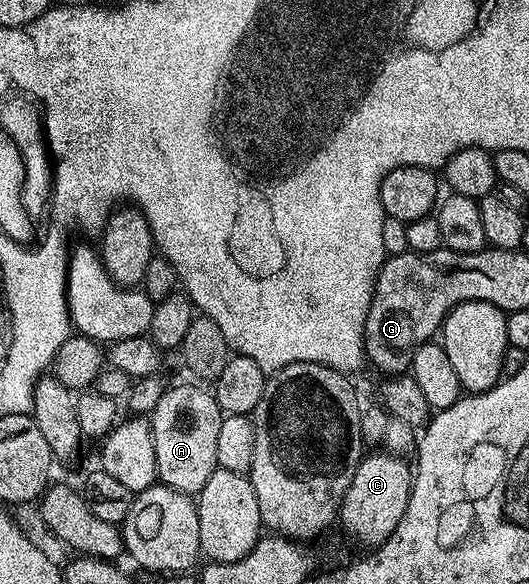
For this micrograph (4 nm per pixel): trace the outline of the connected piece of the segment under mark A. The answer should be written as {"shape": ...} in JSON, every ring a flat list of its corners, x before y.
{"shape":[[171,385,164,389,149,414,159,469,157,478,162,485,188,496,198,495,205,488,209,476,217,469,217,432,221,432,224,417,225,411,217,404,210,389]]}

